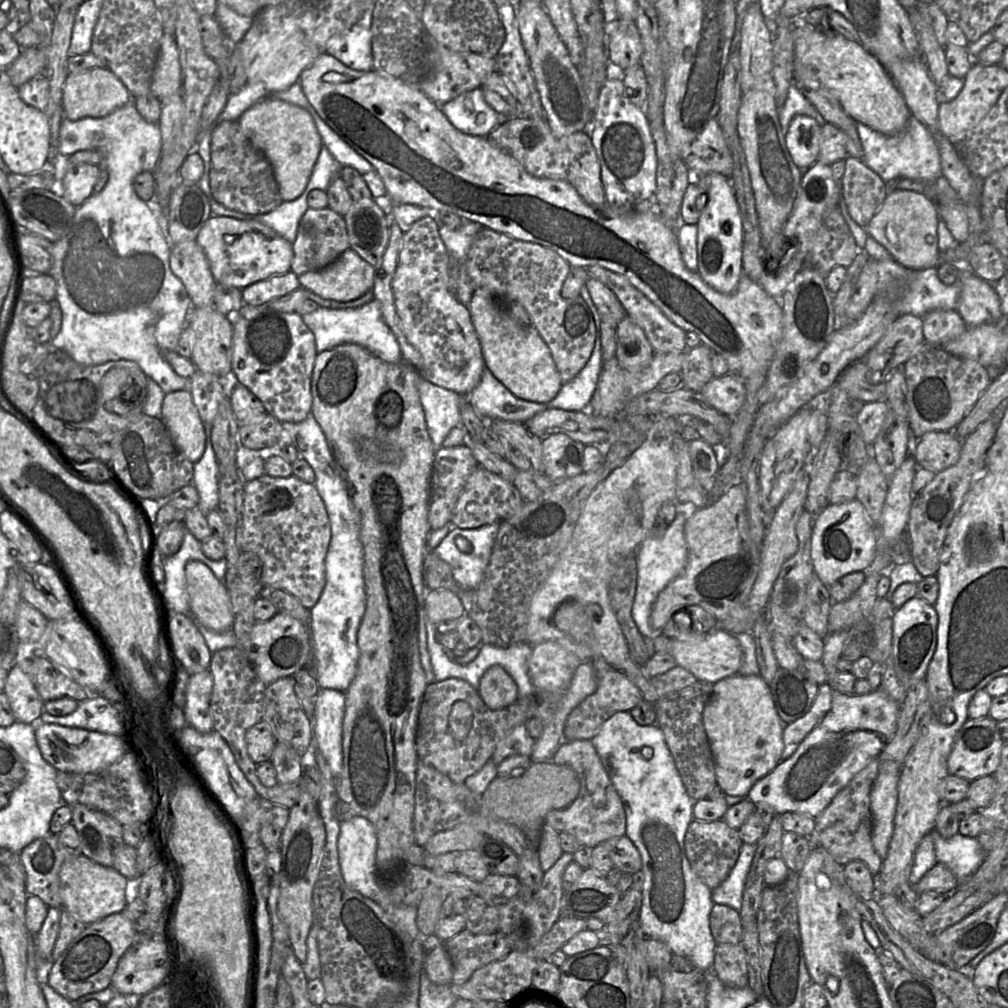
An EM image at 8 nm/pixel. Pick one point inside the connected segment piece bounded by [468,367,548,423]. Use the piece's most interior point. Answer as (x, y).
(490, 398)

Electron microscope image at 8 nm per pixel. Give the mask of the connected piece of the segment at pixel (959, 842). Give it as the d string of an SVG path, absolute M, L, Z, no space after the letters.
M936 830L930 832L934 842L937 861L945 864L963 882L982 865L986 853L977 838L956 834L943 838Z

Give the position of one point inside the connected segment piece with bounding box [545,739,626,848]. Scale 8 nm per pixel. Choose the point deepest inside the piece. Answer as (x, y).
(597, 814)

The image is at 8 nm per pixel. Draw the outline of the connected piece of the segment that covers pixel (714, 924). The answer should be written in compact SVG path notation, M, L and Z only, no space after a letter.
M714 903L710 912L709 924L717 944L741 943L743 926L737 910L727 905Z

